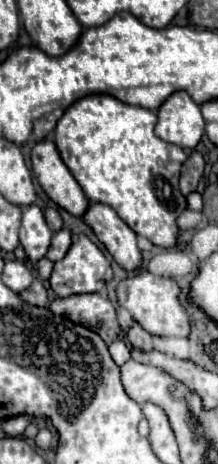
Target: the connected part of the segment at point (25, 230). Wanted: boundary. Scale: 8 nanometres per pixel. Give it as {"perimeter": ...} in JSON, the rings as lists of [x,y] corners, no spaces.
{"perimeter":[[[30,205],[22,213],[22,227],[20,227],[20,243],[32,263],[42,259],[50,247],[52,231],[44,221],[44,213],[38,205]]]}

